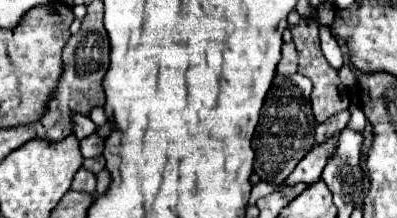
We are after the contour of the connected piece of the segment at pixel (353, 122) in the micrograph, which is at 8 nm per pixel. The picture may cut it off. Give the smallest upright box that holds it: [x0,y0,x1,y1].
[349,102,367,132]

